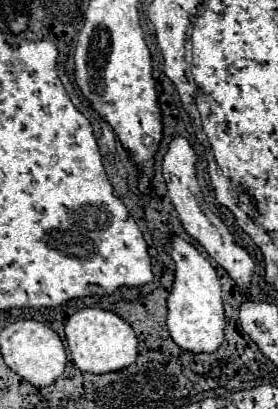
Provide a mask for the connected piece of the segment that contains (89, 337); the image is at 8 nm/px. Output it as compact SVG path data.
M86 307L76 311L64 325L66 331L66 343L72 353L72 361L78 369L88 373L108 373L118 371L136 361L138 355L138 339L134 329L114 311L98 309L98 307Z

